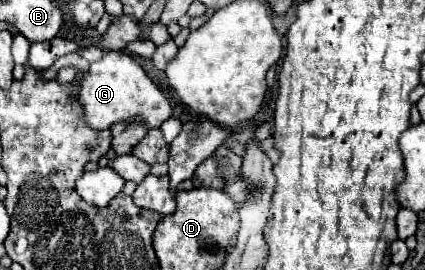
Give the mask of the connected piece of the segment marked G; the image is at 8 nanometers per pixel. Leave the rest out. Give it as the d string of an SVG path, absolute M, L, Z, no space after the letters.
M105 51L97 63L89 65L87 73L77 73L71 81L71 99L81 103L83 119L91 129L109 129L117 121L143 119L147 127L161 127L171 117L171 105L165 95L153 85L141 65L127 53Z

